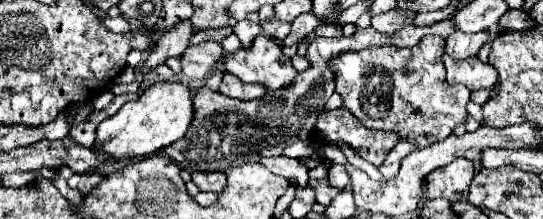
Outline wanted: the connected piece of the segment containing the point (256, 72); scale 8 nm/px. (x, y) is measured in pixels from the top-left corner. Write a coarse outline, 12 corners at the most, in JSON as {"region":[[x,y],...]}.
{"region":[[266,35],[226,55],[224,67],[268,91],[296,77],[290,57]]}

